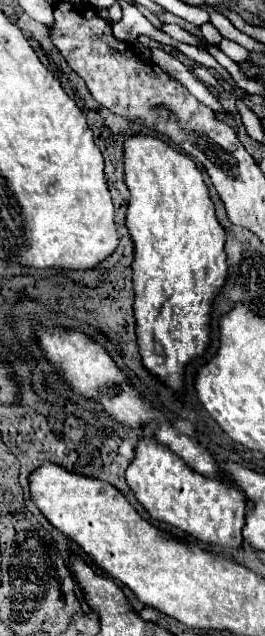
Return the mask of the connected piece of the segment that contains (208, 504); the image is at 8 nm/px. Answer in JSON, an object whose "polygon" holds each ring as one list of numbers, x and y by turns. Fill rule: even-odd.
{"polygon":[[144,436,138,440,134,460,126,468,126,482,152,518,180,528,192,534,196,540,214,546,242,546,246,498,228,478,220,480,220,476,202,476,188,468,188,464,180,460,180,456,176,456,168,446]]}

